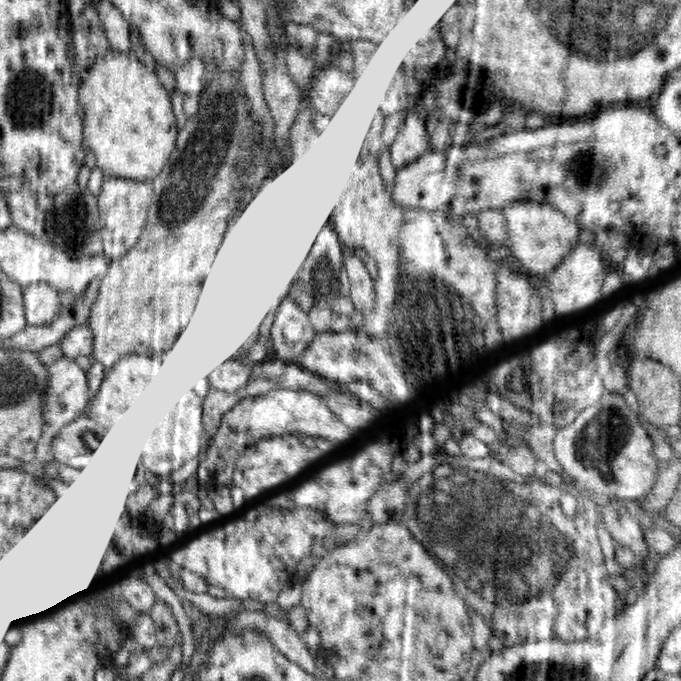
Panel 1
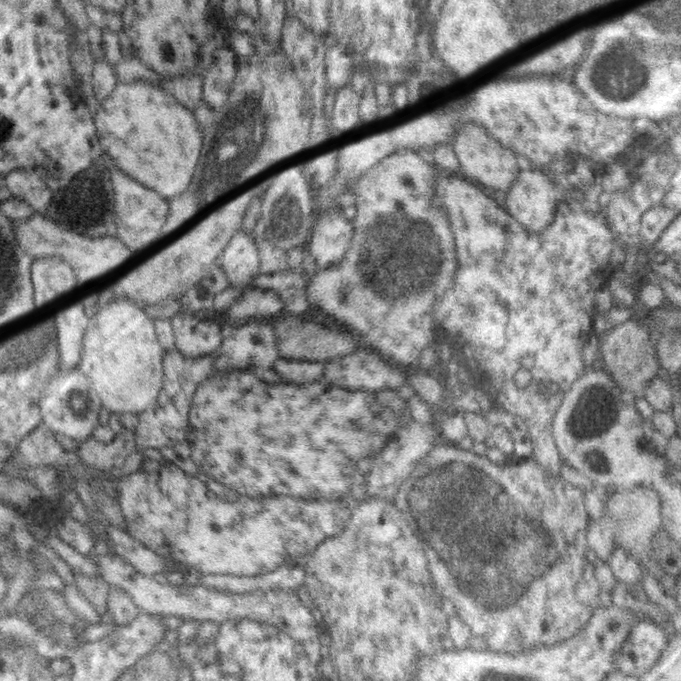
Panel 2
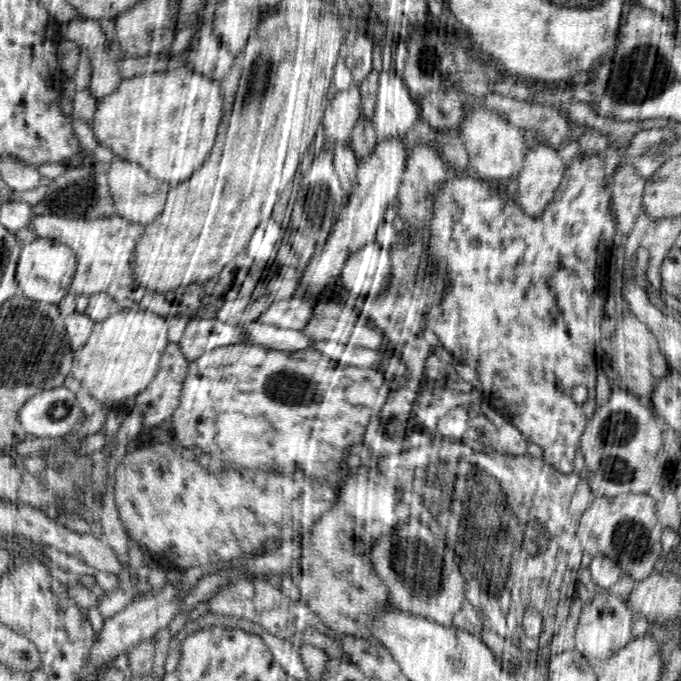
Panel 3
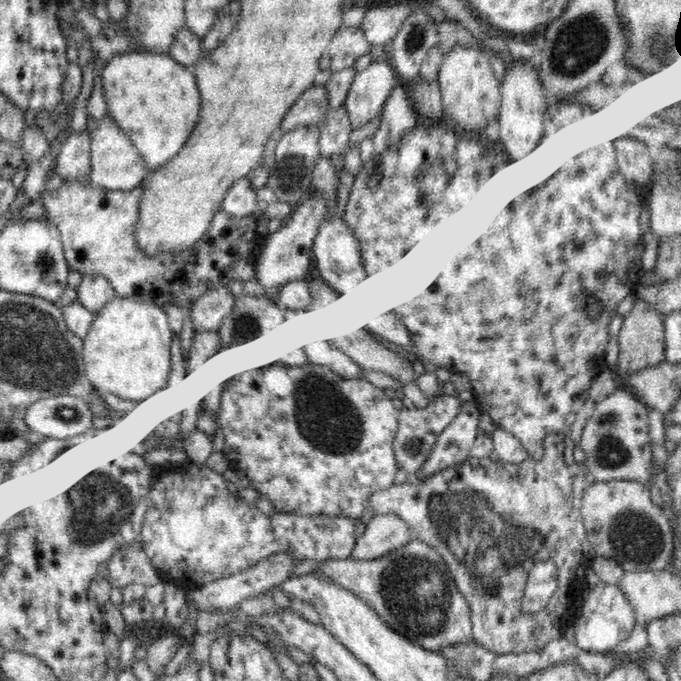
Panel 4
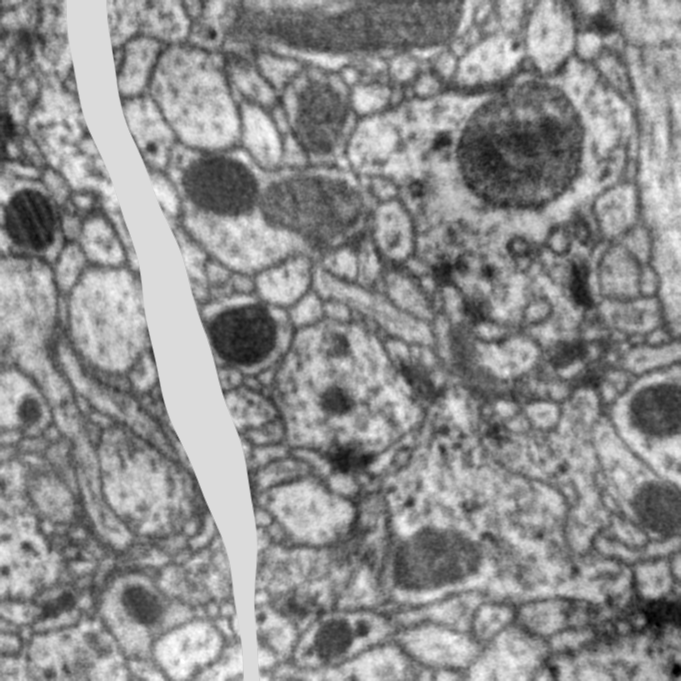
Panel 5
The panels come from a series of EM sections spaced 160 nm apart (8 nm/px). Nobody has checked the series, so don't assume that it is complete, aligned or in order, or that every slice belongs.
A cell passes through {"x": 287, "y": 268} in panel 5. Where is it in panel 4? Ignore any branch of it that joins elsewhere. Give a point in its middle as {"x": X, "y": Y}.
{"x": 287, "y": 256}

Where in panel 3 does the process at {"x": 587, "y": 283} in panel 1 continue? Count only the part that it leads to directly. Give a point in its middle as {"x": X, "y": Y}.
{"x": 541, "y": 176}

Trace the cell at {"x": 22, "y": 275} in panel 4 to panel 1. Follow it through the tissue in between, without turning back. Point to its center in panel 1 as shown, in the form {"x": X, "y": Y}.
{"x": 42, "y": 304}

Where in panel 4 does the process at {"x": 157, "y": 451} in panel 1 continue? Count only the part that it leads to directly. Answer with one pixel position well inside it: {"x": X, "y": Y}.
{"x": 128, "y": 355}

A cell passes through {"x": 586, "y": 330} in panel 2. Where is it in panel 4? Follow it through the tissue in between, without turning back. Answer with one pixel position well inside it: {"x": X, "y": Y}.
{"x": 494, "y": 289}

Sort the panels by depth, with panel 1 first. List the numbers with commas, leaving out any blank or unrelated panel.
1, 2, 3, 4, 5

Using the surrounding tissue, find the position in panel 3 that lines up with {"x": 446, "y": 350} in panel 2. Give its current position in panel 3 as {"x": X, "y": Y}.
{"x": 454, "y": 368}

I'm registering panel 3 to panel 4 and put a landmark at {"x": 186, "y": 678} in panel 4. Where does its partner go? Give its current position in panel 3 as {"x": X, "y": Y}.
{"x": 168, "y": 658}

